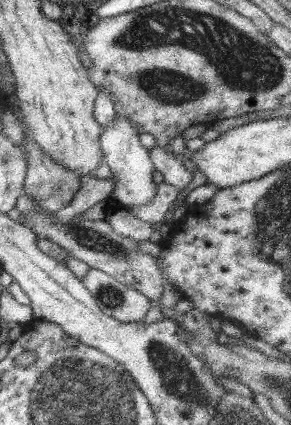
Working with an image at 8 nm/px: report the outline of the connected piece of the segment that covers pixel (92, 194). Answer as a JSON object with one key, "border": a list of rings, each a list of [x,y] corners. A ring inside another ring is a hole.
{"border":[[[83,175],[81,178],[81,188],[73,195],[73,198],[61,210],[51,212],[51,215],[62,223],[72,223],[78,219],[78,215],[94,207],[96,203],[110,197],[115,183],[112,178],[103,180],[101,178]]]}

